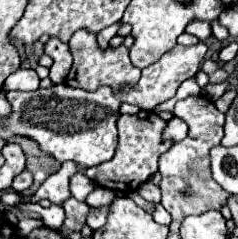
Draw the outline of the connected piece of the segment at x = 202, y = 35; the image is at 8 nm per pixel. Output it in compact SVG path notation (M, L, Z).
M193 21L193 23L187 25L185 31L191 33L191 35L195 35L195 37L199 37L201 41L205 41L205 39L209 39L213 35L211 23L207 23L207 21Z

